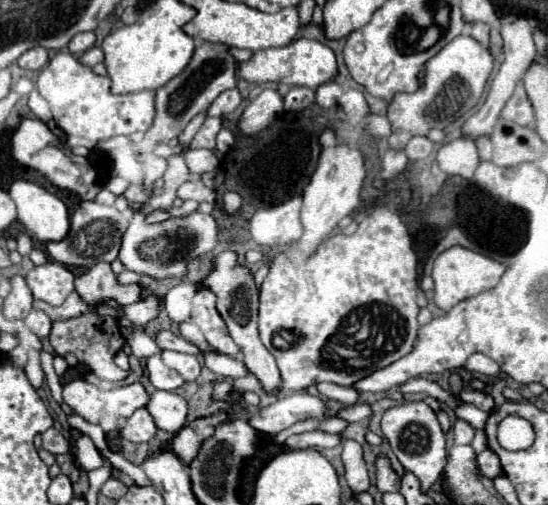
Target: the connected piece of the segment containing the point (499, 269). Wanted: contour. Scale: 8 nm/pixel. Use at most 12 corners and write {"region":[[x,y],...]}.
{"region":[[463,246],[435,260],[433,318],[493,288],[505,266]]}

